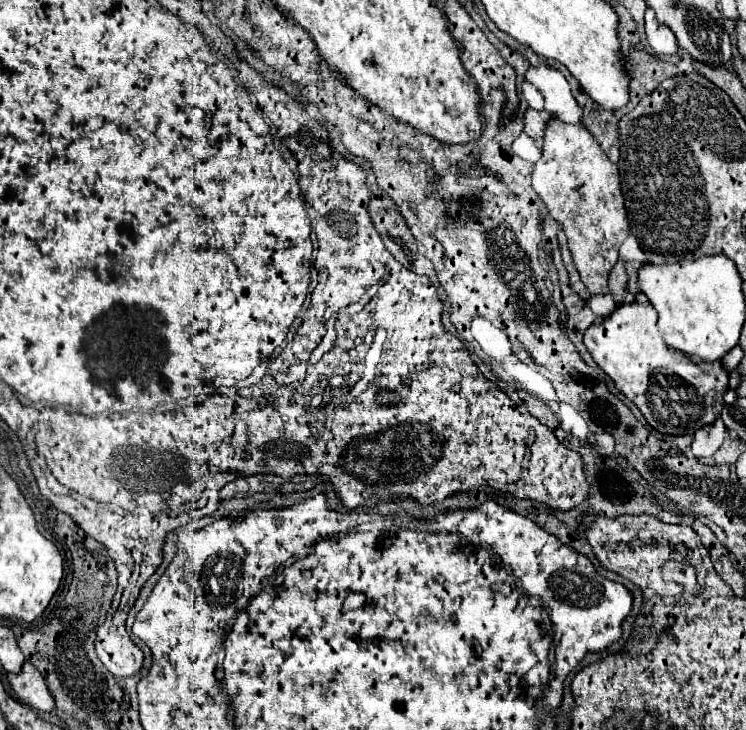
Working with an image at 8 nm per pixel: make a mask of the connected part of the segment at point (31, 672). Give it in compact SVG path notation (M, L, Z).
M30 661L24 663L20 673L8 675L8 679L10 679L14 693L18 695L18 699L22 703L26 703L34 709L40 709L40 711L54 709L54 697L50 695L46 679L42 677L42 673L38 673L38 669L34 669L34 665Z

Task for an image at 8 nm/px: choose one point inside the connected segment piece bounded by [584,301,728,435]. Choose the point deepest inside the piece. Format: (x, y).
(677, 397)

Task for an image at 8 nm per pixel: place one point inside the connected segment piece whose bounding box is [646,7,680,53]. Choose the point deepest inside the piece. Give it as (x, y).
(661, 38)

